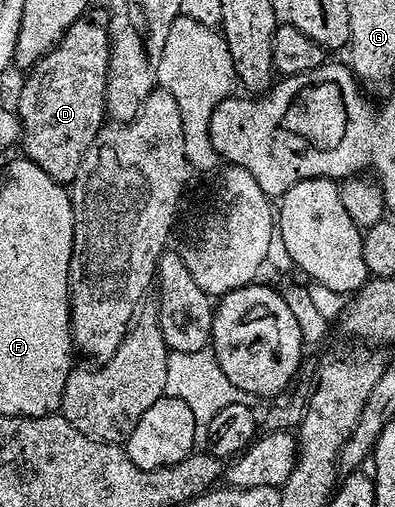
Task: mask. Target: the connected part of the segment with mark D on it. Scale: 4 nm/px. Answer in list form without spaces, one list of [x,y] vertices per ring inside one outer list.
[[[81,18],[73,22],[73,26],[59,39],[58,44],[34,65],[33,70],[26,73],[27,81],[19,92],[17,115],[22,155],[37,166],[41,166],[41,170],[45,170],[49,178],[64,186],[70,185],[71,179],[81,166],[81,158],[85,158],[89,146],[95,141],[96,134],[105,124],[103,99],[109,74],[111,40],[107,36],[106,23],[99,21],[98,24],[95,20],[87,19]]]

